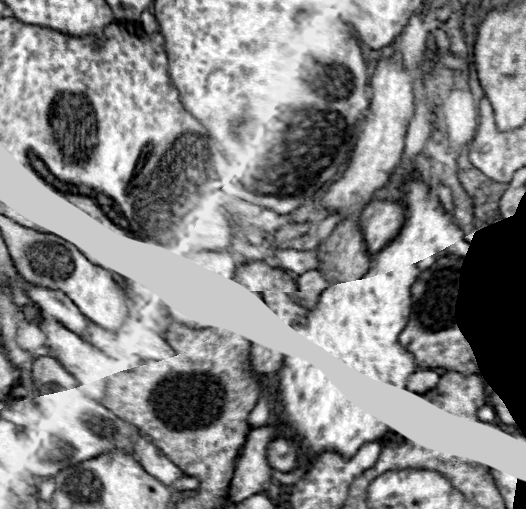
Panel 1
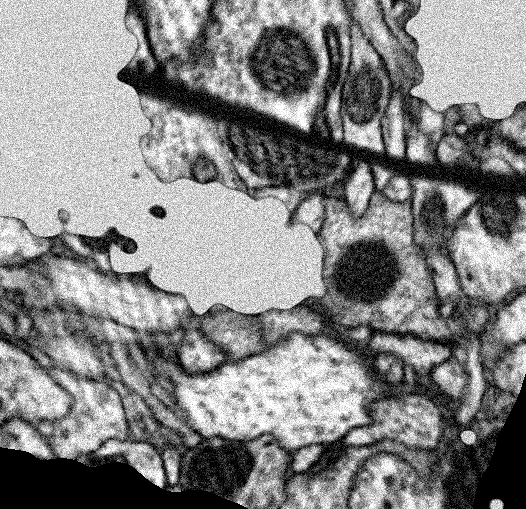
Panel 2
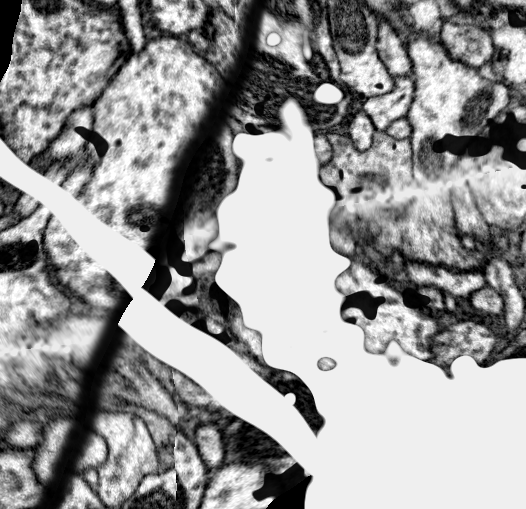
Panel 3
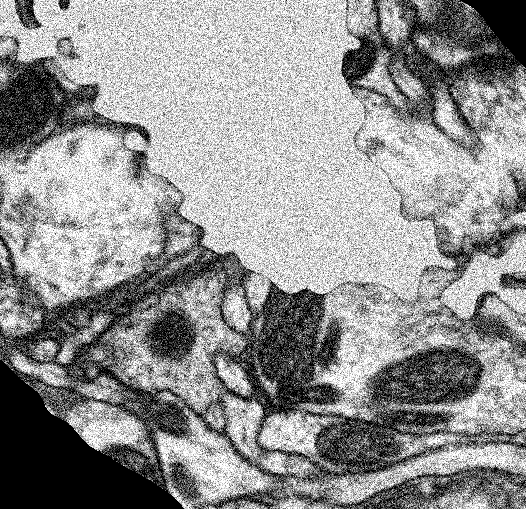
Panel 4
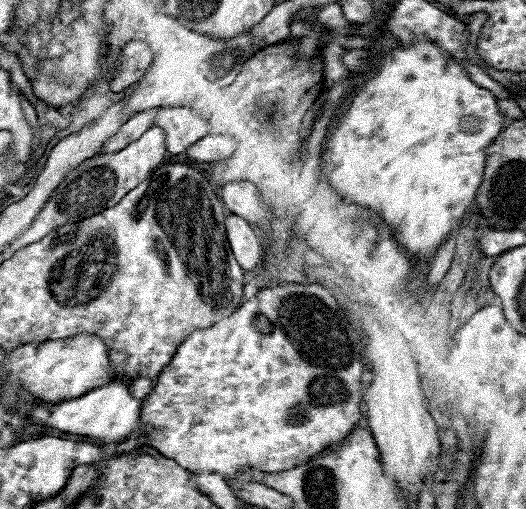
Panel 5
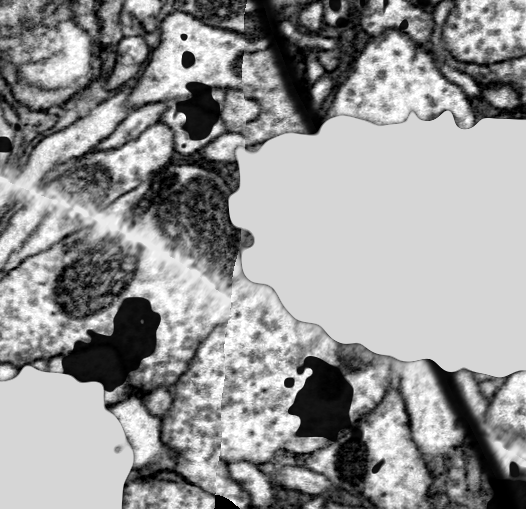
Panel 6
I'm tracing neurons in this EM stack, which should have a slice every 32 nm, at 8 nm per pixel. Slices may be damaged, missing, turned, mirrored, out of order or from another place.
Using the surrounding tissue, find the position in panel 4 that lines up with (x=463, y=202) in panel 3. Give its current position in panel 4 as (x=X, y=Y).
(x=118, y=394)

